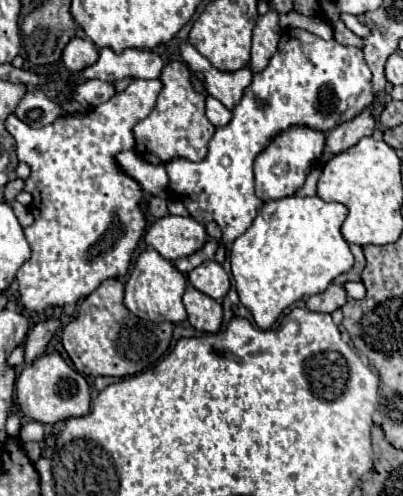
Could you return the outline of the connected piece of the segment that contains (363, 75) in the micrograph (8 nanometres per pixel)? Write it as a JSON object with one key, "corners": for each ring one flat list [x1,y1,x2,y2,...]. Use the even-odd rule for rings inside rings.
{"corners":[[287,29,269,65,253,75,243,99,233,109,233,119,227,127,215,131,207,157,199,163,173,159,165,165,171,195,181,201,189,217,201,225,215,221,223,231,225,247,229,247,249,229,257,209,263,205,255,195,253,161,269,139,289,125,307,125,327,133,335,123,343,123,371,105,371,71,361,49,341,45,335,39,325,41,305,29],[261,101,267,101,267,107,263,107]]}

